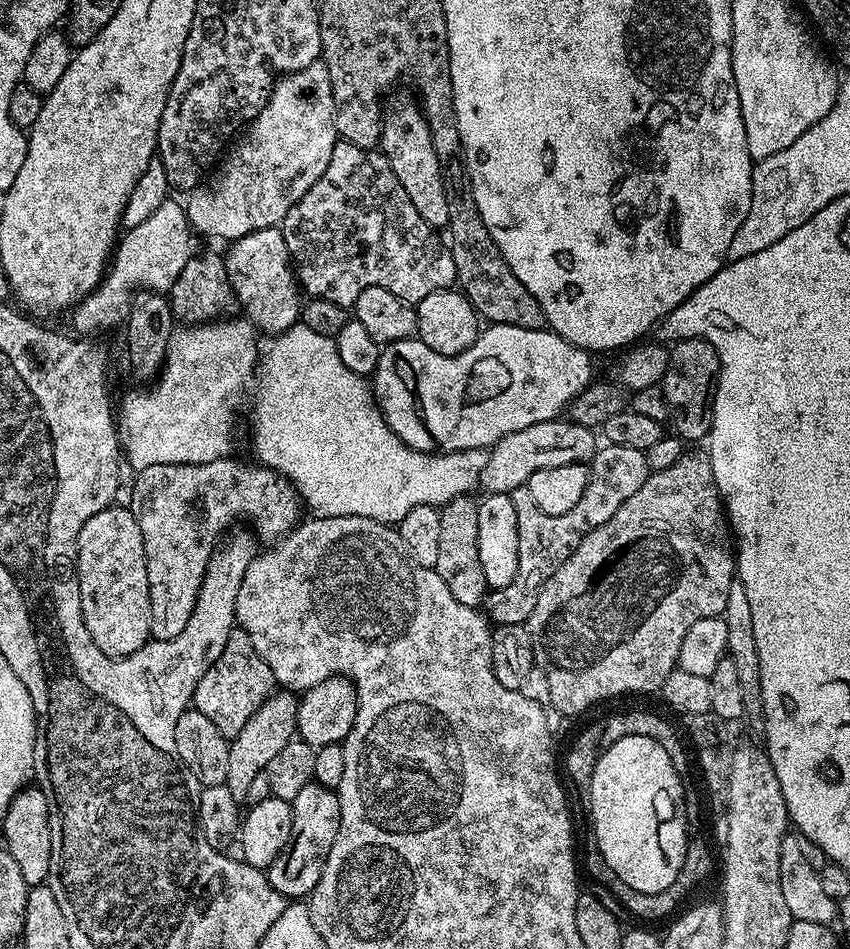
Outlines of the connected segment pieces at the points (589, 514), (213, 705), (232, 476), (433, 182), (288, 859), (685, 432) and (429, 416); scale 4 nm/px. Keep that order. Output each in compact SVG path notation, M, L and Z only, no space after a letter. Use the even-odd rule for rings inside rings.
M605 443L597 447L594 458L590 461L588 470L588 485L582 492L582 498L571 510L566 510L566 514L546 514L534 506L534 498L530 498L530 490L527 486L515 488L510 493L514 504L514 514L518 518L518 568L514 574L514 580L508 586L489 591L486 596L486 616L493 625L502 624L523 624L527 625L530 614L534 614L534 602L538 602L538 594L542 586L574 554L574 550L593 532L598 526L610 522L614 514L618 514L618 506L626 502L626 498L631 498L637 490L642 490L642 482L650 475L648 463L642 450L634 450L634 446L618 446L617 444Z
M237 626L233 628L230 638L226 638L222 654L218 654L218 658L202 674L192 695L192 704L199 712L206 714L206 718L210 718L210 722L214 722L214 726L218 726L218 730L222 730L224 737L231 742L238 730L250 722L250 714L262 707L277 688L274 674L270 666L266 666L262 654L258 654L250 634Z
M225 458L205 464L155 464L135 473L136 481L132 484L130 507L138 522L138 530L142 530L146 574L150 586L153 640L173 640L178 638L178 634L182 634L182 630L186 630L186 622L190 622L190 614L200 593L202 578L206 574L206 566L221 539L220 532L226 531L235 520L252 512L252 528L257 532L255 535L259 543L264 546L275 545L301 523L300 494L286 477L259 463L252 462L252 465L248 465L232 459Z
M415 103L412 104L404 104L394 109L389 116L387 113L383 117L378 148L394 170L394 178L398 178L414 210L418 210L429 227L440 230L447 225L450 214L448 194L444 187L444 170L434 150L428 121L424 119L423 111Z
M315 782L302 786L298 798L291 802L292 833L286 846L266 870L270 886L285 898L308 898L322 878L326 858L334 846L340 825L340 797L331 788Z
M684 338L680 344L668 353L668 369L662 381L666 406L668 407L668 420L673 424L675 435L685 442L691 440L703 441L708 431L712 429L712 399L716 393L716 384L720 381L720 359L714 346L708 340L699 338Z
M488 324L469 348L453 356L430 350L419 338L383 345L370 376L370 388L388 428L406 446L431 453L433 440L441 453L491 449L502 438L526 430L526 426L563 417L571 409L572 401L594 383L592 360L593 353L566 342L557 332Z

